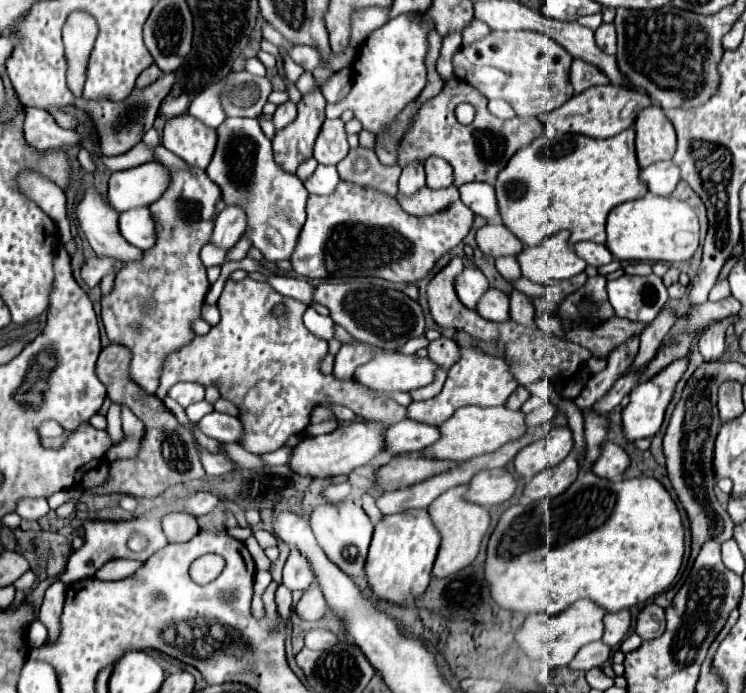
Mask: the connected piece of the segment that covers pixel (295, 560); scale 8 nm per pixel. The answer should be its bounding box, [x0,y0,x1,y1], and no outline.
[283,550,315,592]

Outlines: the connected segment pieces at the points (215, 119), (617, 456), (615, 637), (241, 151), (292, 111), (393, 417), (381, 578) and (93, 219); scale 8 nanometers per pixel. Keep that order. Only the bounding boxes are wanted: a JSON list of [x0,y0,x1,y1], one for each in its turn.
[[189,82,227,128],[591,442,631,480],[603,610,631,646],[207,118,309,262],[273,102,297,130],[157,278,407,454],[365,508,441,604],[77,186,143,264]]

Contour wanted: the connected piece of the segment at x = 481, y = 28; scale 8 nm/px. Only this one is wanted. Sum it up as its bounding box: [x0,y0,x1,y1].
[463,20,491,44]

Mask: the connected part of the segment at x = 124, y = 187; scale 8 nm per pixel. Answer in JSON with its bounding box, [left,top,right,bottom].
[107,162,169,212]

